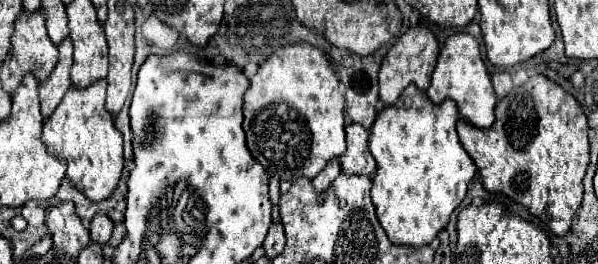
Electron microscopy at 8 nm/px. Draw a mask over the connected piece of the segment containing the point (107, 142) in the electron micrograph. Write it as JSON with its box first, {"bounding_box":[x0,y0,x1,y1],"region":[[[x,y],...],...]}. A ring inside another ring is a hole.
{"bounding_box":[42,81,122,201],"region":[[[98,81],[88,89],[68,89],[54,115],[44,121],[42,141],[46,149],[66,163],[66,179],[82,191],[90,201],[108,199],[118,187],[122,173],[122,135],[114,127],[112,115],[106,113],[106,81]]]}

